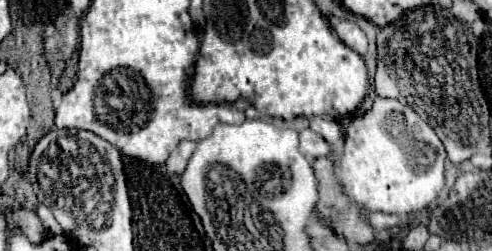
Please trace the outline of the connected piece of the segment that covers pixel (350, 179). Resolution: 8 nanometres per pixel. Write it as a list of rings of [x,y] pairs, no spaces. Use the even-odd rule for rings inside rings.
[[[377,97],[373,107],[361,117],[353,117],[345,129],[345,151],[337,177],[345,187],[351,201],[365,207],[367,211],[381,213],[413,213],[423,211],[433,203],[445,185],[445,161],[447,153],[435,131],[409,107],[401,105],[397,99]]]

